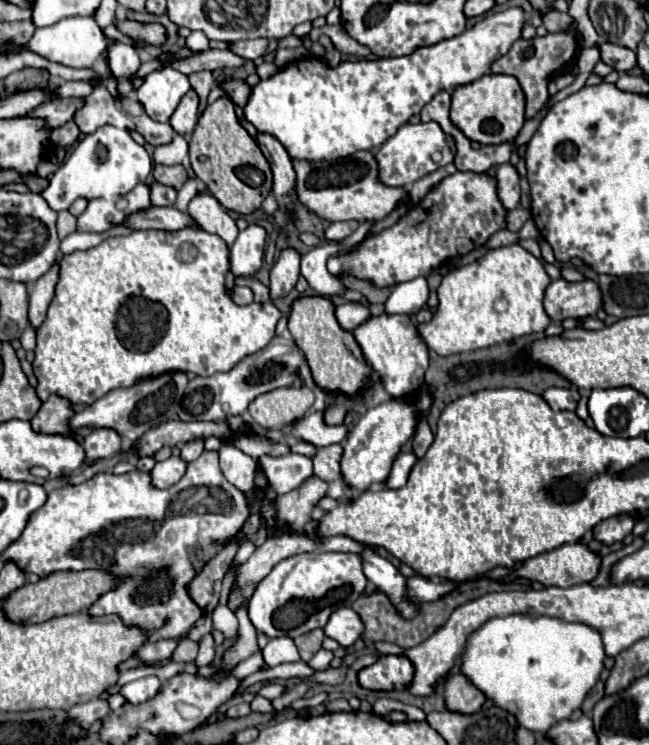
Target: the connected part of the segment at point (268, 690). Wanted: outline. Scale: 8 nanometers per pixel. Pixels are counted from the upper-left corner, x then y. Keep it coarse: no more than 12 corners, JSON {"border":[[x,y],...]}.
{"border":[[282,684],[264,686],[258,694],[274,700],[286,692]]}

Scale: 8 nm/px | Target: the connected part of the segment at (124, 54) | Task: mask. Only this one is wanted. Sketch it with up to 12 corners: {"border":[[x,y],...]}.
{"border":[[110,44],[108,58],[118,80],[132,78],[140,68],[138,50]]}

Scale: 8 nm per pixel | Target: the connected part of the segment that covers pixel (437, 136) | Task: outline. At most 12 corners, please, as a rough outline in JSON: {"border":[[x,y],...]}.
{"border":[[434,122],[404,124],[376,158],[386,186],[406,186],[456,156]]}

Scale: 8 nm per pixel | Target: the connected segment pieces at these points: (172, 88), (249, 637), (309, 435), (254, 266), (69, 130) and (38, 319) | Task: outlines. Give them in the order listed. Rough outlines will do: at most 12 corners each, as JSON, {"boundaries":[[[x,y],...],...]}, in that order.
{"boundaries":[[[164,66],[146,76],[138,100],[168,122],[190,90],[188,76]],[[246,606],[236,612],[238,638],[222,658],[222,670],[258,652],[256,628]],[[322,412],[294,424],[296,438],[330,446],[342,442],[354,418],[326,426]],[[250,224],[230,248],[236,278],[262,268],[266,230]],[[74,122],[50,132],[52,146],[70,146],[80,136]],[[58,260],[30,290],[30,324],[38,328],[54,298]]]}

